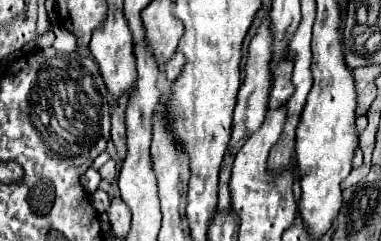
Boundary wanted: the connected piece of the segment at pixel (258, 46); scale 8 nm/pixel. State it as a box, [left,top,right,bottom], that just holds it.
[218,18,270,214]

